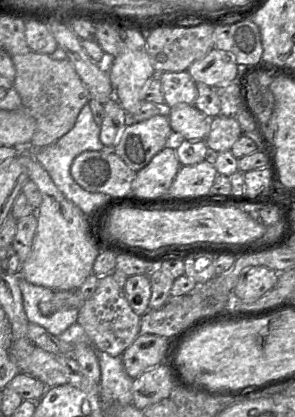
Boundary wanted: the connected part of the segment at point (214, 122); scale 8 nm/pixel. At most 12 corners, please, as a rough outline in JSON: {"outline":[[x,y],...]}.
{"outline":[[235,117],[210,118],[205,143],[216,155],[229,151],[240,136]]}

